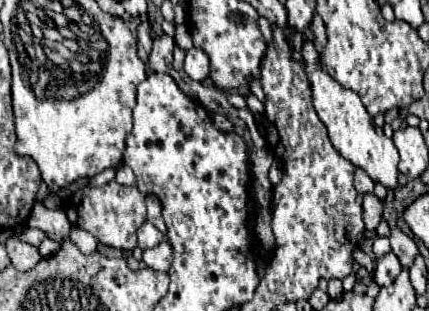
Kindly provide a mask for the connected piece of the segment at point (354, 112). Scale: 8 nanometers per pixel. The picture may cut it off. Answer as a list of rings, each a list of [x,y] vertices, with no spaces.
[[[300,34],[292,36],[294,48],[298,48],[306,62],[306,74],[312,86],[312,100],[314,108],[318,112],[318,118],[328,128],[328,136],[338,150],[340,156],[350,160],[356,168],[362,168],[374,182],[380,182],[382,186],[394,190],[398,188],[398,150],[390,138],[384,136],[382,128],[378,128],[372,122],[372,116],[366,112],[360,96],[352,90],[342,88],[336,80],[332,80],[326,72],[322,72],[320,54],[316,52],[312,42],[304,42]]]

